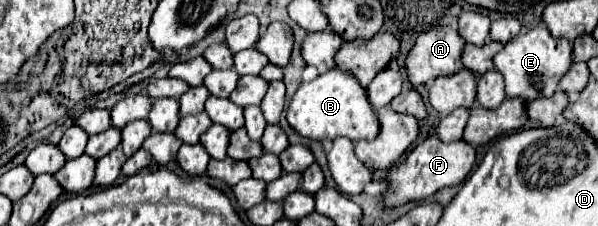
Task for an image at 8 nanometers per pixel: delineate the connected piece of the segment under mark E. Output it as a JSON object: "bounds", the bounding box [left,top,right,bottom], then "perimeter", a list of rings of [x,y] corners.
{"bounds":[493,27,573,101],"perimeter":[[[537,27],[505,43],[505,47],[495,55],[493,63],[495,69],[505,77],[507,97],[519,97],[525,101],[551,97],[573,63],[573,43],[563,37],[553,37],[547,27]]]}

